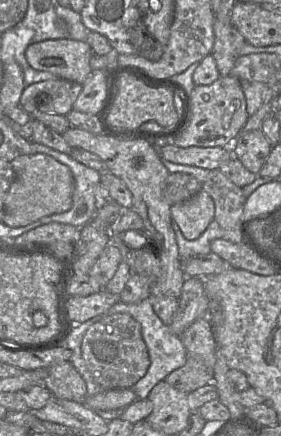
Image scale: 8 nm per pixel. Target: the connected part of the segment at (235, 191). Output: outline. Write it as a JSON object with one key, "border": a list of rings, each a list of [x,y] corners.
{"border":[[[215,169],[210,171],[203,183],[203,190],[214,201],[214,220],[223,229],[223,239],[242,243],[239,225],[246,203],[243,188],[235,185],[219,169]]]}

